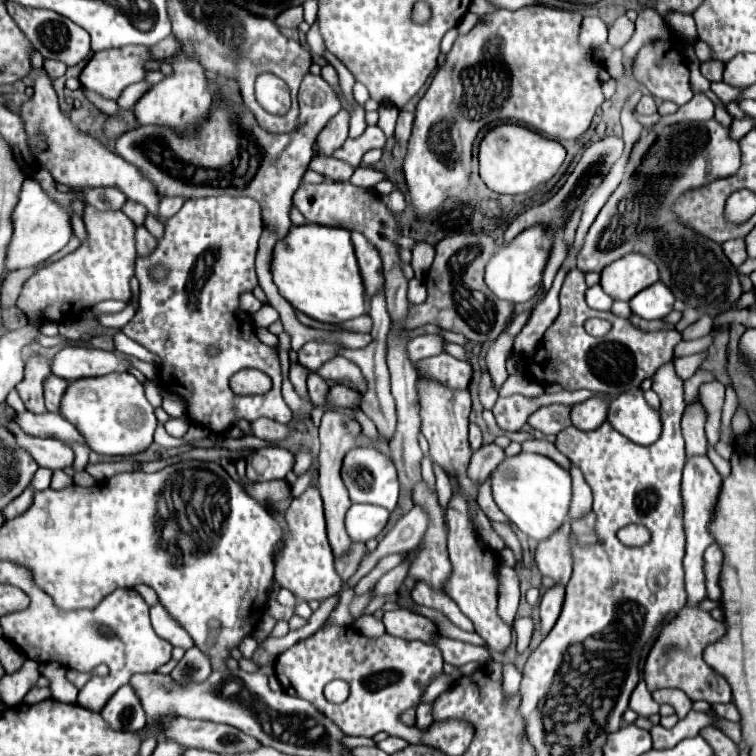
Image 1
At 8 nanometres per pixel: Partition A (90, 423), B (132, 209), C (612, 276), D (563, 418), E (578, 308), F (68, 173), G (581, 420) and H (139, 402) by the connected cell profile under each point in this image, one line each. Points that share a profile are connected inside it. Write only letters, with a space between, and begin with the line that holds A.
A H
B
C
D
E
F
G

